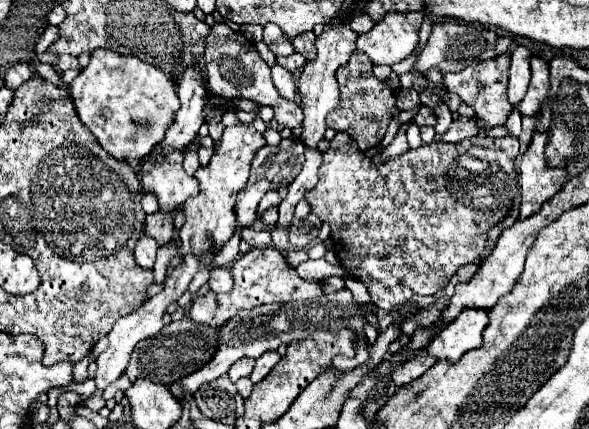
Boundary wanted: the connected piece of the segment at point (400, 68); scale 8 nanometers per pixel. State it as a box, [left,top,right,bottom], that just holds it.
[391,44,420,75]

